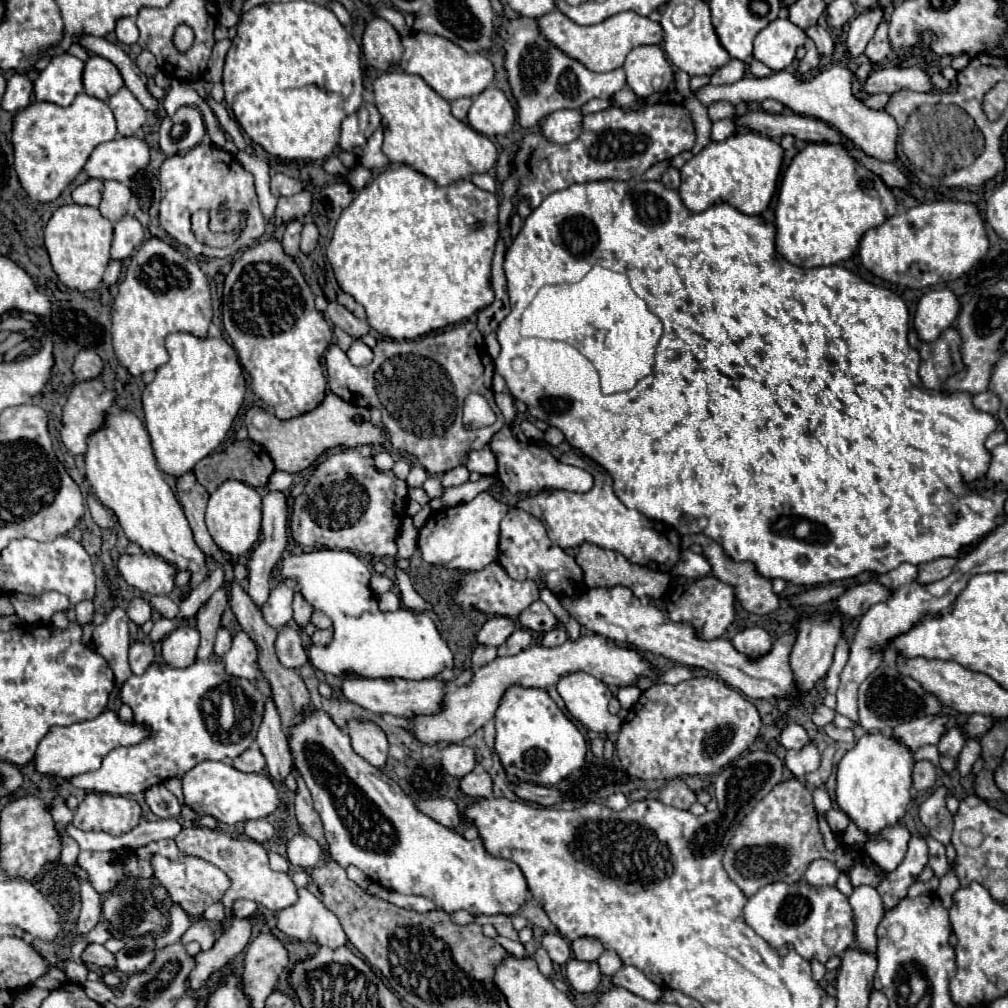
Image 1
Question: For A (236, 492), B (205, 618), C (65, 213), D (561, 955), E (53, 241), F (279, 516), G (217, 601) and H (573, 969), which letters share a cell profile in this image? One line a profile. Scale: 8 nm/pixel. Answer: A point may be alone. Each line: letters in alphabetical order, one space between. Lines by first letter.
A
B G
C E
D
F
H

